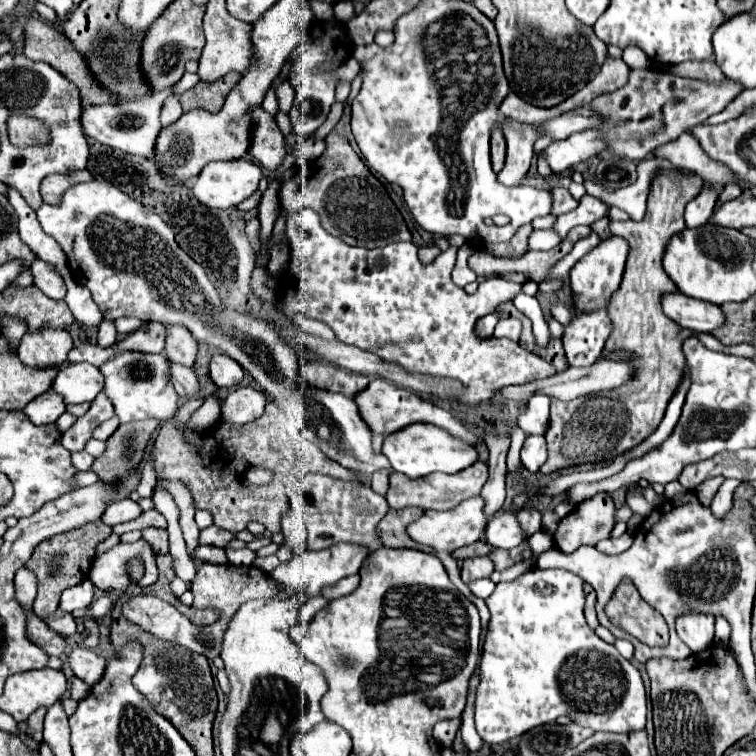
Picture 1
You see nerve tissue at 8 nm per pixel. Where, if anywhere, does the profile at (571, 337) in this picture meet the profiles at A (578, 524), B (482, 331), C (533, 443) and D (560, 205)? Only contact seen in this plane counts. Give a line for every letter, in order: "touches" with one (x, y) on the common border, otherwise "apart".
A: apart
B: apart
C: apart
D: apart

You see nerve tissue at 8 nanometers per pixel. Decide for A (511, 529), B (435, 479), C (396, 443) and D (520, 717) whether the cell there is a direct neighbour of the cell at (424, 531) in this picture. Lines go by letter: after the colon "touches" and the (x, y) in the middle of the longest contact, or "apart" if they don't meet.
A: touches (485, 528)
B: touches (451, 507)
C: apart
D: touches (489, 613)

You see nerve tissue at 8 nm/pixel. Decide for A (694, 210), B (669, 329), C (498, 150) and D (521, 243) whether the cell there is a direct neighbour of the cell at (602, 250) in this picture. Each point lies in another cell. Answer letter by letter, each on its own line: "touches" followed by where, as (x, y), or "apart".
A: apart
B: touches (624, 264)
C: apart
D: apart

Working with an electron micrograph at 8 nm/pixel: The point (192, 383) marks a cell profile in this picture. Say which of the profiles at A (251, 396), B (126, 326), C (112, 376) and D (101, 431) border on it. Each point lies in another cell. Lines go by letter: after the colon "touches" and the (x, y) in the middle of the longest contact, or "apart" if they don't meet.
A: apart
B: apart
C: touches (172, 383)
D: apart

